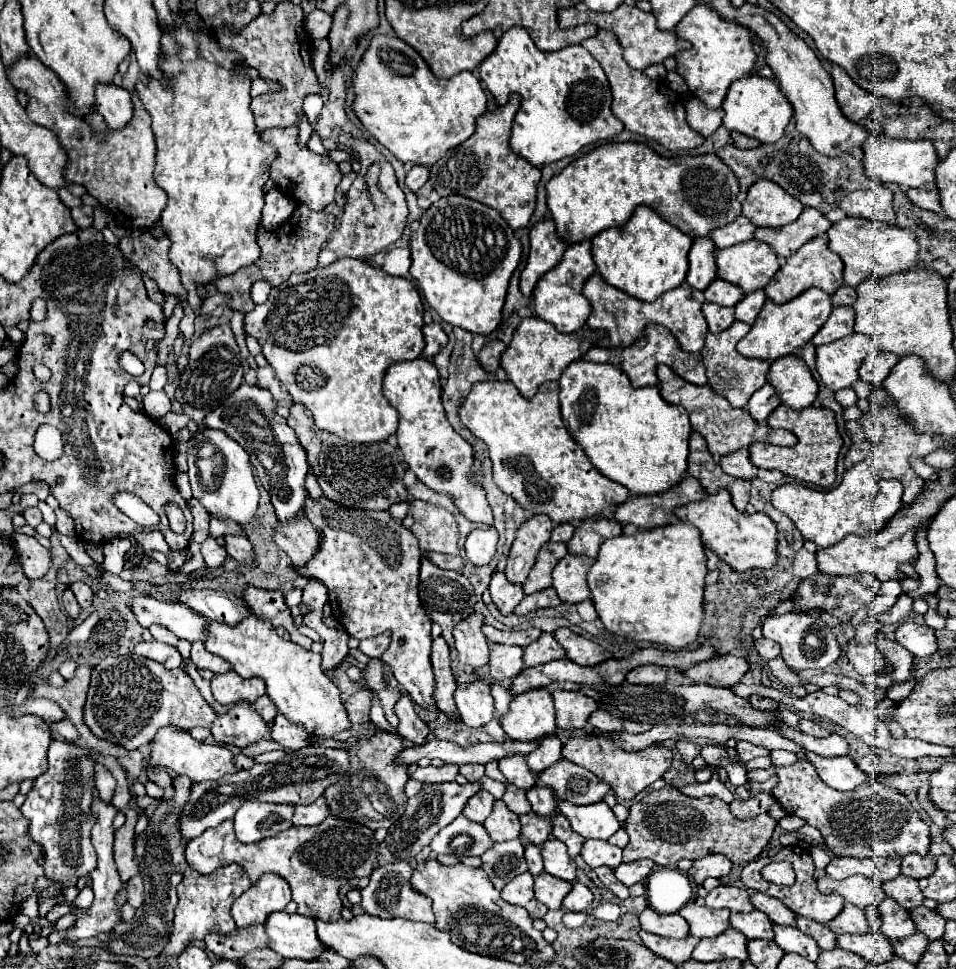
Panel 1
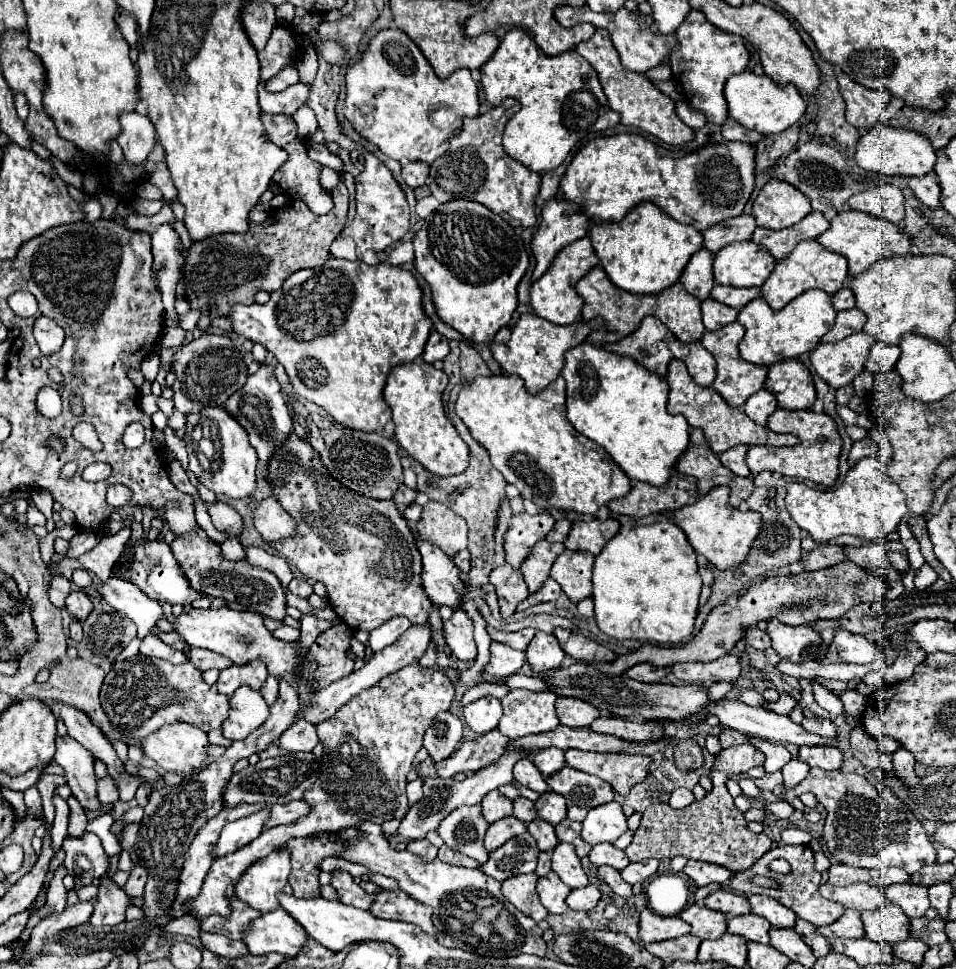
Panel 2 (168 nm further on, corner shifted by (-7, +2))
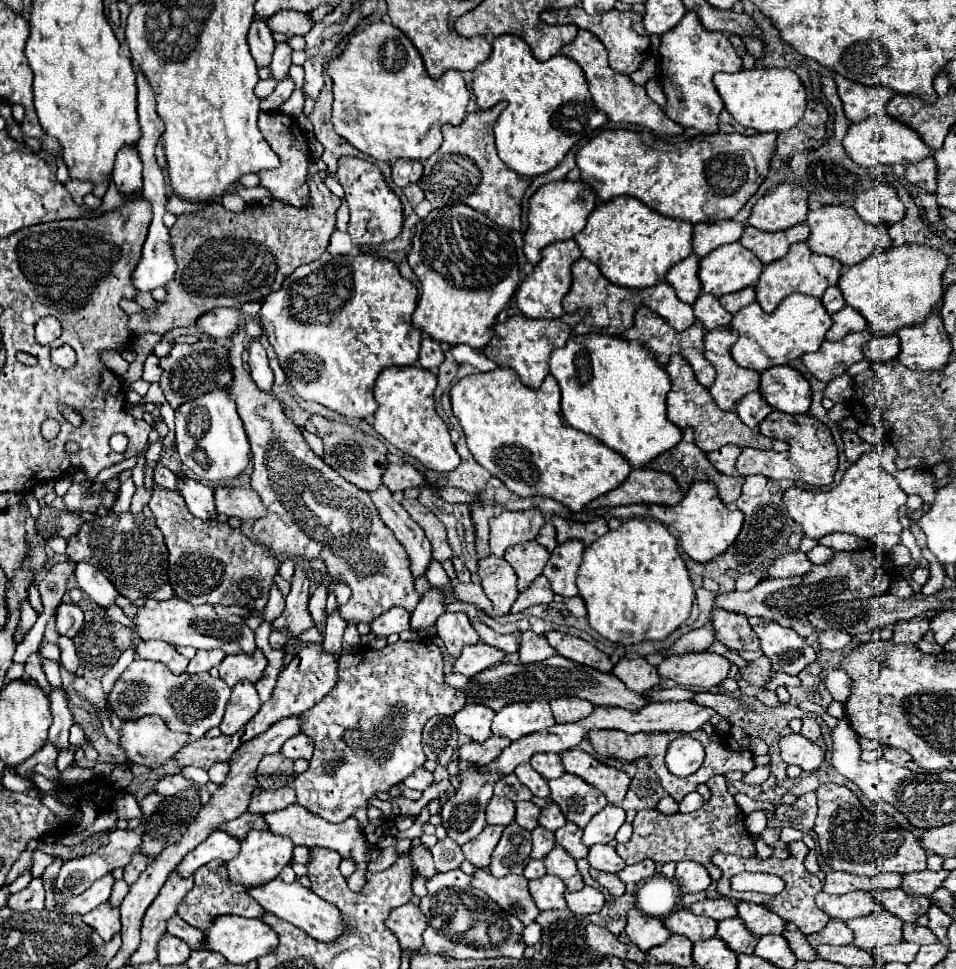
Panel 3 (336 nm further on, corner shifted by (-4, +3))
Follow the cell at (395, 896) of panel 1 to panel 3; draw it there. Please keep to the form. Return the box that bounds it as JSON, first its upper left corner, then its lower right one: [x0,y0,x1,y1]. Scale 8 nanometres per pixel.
[386,902,428,952]

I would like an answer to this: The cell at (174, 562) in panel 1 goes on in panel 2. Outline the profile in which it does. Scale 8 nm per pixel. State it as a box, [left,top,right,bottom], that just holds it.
[169,529,287,621]

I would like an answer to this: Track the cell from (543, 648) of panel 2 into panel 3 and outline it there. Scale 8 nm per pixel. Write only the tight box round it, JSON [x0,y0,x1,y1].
[520,630,554,664]

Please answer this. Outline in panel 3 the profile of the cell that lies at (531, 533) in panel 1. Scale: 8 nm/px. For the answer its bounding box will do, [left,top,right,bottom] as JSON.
[490,508,542,558]

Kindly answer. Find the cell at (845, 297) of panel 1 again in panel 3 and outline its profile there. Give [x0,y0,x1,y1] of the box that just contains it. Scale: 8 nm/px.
[820,286,846,314]

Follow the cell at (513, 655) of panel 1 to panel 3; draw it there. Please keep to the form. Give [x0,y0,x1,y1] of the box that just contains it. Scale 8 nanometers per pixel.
[454,642,504,678]

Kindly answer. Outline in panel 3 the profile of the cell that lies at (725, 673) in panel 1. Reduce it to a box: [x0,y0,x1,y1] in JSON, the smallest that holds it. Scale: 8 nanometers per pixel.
[658,652,730,688]

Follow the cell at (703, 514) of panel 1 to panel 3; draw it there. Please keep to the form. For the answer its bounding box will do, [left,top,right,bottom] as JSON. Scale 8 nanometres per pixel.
[650,482,744,562]

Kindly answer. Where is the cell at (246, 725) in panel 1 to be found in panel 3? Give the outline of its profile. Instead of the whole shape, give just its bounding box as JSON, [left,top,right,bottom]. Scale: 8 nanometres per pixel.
[220,680,262,734]

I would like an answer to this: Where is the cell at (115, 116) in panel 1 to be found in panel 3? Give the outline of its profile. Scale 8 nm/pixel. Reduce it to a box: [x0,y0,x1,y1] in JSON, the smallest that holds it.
[112,148,142,196]

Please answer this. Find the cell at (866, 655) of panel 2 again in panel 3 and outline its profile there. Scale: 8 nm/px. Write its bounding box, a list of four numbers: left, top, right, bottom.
[818,630,850,650]

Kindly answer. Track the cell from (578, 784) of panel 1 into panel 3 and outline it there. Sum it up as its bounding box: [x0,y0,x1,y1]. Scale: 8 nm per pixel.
[548,774,606,828]

